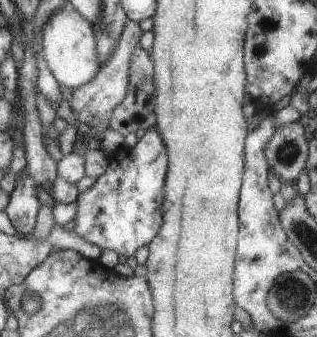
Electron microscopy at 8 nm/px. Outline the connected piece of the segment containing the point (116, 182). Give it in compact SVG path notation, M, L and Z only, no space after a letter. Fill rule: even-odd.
M152 126L134 147L123 146L108 156L104 174L95 180L89 190L77 196L77 214L73 231L101 250L111 249L118 255L134 255L140 247L149 243L159 234L163 222L163 201L165 181L168 178L168 154L160 132Z

